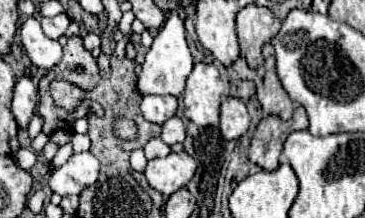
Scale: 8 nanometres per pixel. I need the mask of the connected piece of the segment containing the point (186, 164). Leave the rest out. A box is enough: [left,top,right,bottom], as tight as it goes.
[144,151,197,197]

